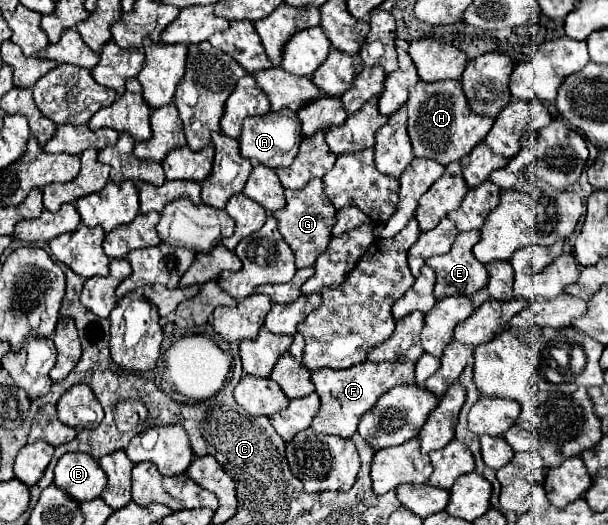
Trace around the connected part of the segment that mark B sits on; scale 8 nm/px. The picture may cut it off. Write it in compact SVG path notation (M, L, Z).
M65 453L55 467L55 485L83 503L101 497L107 475L89 453Z

